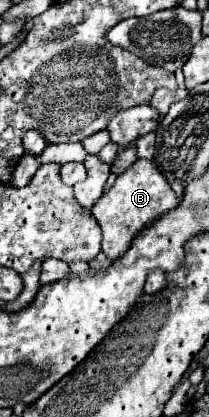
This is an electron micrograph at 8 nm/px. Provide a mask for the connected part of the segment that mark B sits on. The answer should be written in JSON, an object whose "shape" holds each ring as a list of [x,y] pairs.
{"shape":[[[138,158],[124,174],[116,178],[114,186],[92,206],[92,216],[102,228],[102,252],[110,260],[120,258],[128,250],[138,230],[142,230],[148,222],[158,218],[160,214],[176,208],[178,202],[180,202],[178,196],[174,194],[174,190],[170,190],[170,184],[152,164],[152,160]]]}

